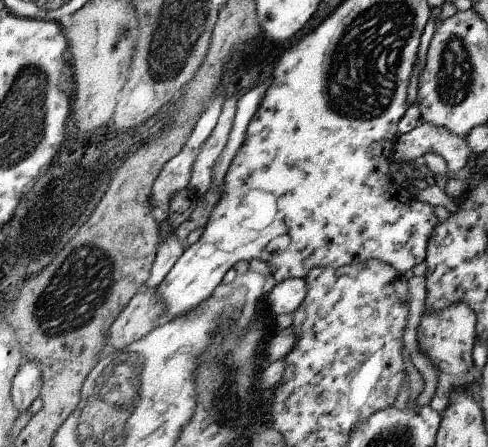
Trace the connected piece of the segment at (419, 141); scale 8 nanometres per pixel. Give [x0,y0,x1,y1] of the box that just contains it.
[392,123,471,171]

